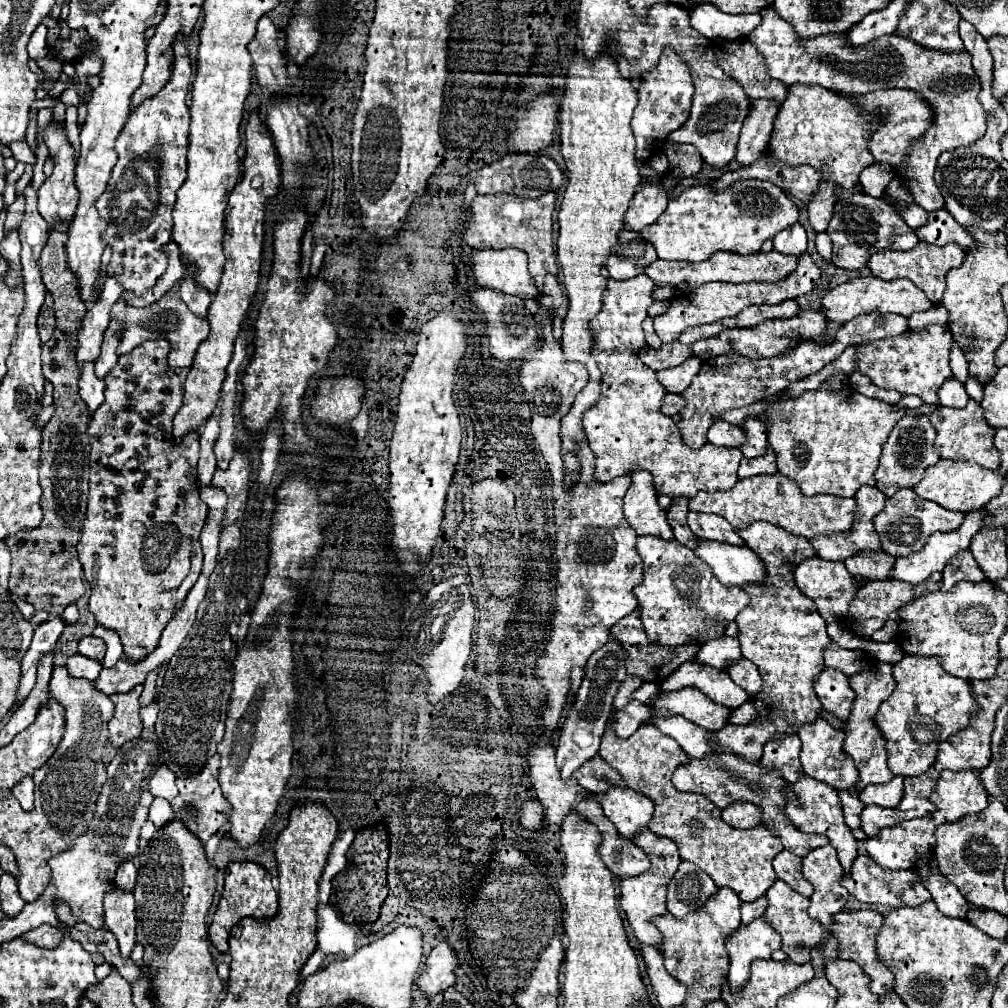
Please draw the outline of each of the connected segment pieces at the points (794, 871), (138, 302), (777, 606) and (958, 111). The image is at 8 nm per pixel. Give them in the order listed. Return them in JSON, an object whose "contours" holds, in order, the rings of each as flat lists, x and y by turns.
{"contours":[[[783,850,783,852,779,852,779,854,775,856,773,868,775,868,775,872,777,872,777,878,781,878,783,882,787,882,795,892,803,894,805,898,811,896,813,888,811,888,811,884,803,878,803,874,801,874,801,858,799,858,799,856]],[[171,242,171,244,165,246,165,250,167,250,167,254,169,254,169,268,167,268,167,272,159,278,159,284,155,284,155,288,147,290,147,294,145,294,143,298,131,298,131,300,127,302,129,306,149,306,149,304,153,304,153,302,159,300,165,292,169,292,169,288,171,288,177,280,183,278,185,266,183,266,183,260,181,260,181,254,179,254,177,244]],[[755,522,743,530,737,530,737,534,743,538,747,548,755,550,755,554,761,556,767,568,767,580,763,584,745,586,751,600,747,608,743,608,743,612,739,612,739,616,735,618,739,626,737,638,741,644,741,654,747,660,755,662,763,678,761,692,751,698,751,704,755,704,757,708,757,718,747,726,721,728,719,732,713,732,713,736,705,728,699,728,697,724,681,716,657,718,655,726,663,734,675,738,691,758,707,756,711,752,709,742,717,742,733,750,737,756,759,762,763,746,769,740,781,740,783,736,797,734,803,724,811,724,819,716,821,702,813,690,813,682,817,674,825,668,823,648,827,648,831,638,827,636,825,620,819,616,815,604,805,598,795,584,794,570,797,564,805,558,815,556,809,540,789,534,783,528,767,522]],[[765,8,761,12,761,16,763,16,763,22,747,38,765,56,767,72,771,78,781,80,787,86,791,86,791,84,819,84,827,90,829,88,841,90,845,94,847,92,849,94,851,92,865,94,865,92,881,90,881,88,903,88,903,90,913,90,929,104,929,108,933,108,933,124,931,124,929,132,923,132,923,136,919,140,913,140,913,144,903,160,903,168,897,170,897,176,901,178,903,186,909,188,909,192,913,194,915,204,919,204,923,210,933,212,933,210,943,208,943,204,945,204,943,196,933,180,933,172,935,172,939,154,945,150,955,150,959,146,969,146,985,134,985,110,977,100,979,78,971,66,971,54,969,52,935,52,929,48,919,48,919,44,905,40,897,34,881,36,873,44,867,44,863,48,847,48,847,44,843,44,845,38,843,36,835,38,835,34,819,36,815,40,801,40,799,36,795,36,797,32,791,28,791,24,781,20,773,8]]]}

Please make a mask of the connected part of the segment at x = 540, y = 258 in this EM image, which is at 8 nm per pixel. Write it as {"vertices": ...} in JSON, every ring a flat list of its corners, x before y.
{"vertices":[[507,192,475,196,471,200,471,220,465,228,463,240,467,246,483,250,503,250,519,248,529,256,529,272,533,276,539,294,543,294,543,280,547,274,557,276,557,258,553,248,553,210,555,210,555,192,547,192,535,200,517,198]]}

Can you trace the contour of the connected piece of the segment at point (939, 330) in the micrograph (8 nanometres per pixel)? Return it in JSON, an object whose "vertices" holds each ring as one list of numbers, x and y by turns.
{"vertices":[[927,326,923,330,905,330,893,338,871,340,859,344,857,372,865,374,875,386,885,390,897,390,903,396,919,396,925,404,939,404,937,390,945,380,949,380,949,352,953,346,953,336,947,326]]}

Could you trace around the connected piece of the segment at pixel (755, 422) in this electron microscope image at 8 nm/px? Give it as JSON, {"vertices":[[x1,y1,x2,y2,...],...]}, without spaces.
{"vertices":[[751,416,745,418,739,424,745,432,747,432,747,440,745,444,739,446,739,450,743,452,745,458,759,458,765,454,765,446,767,446,767,424,765,420,761,420,759,416]]}

